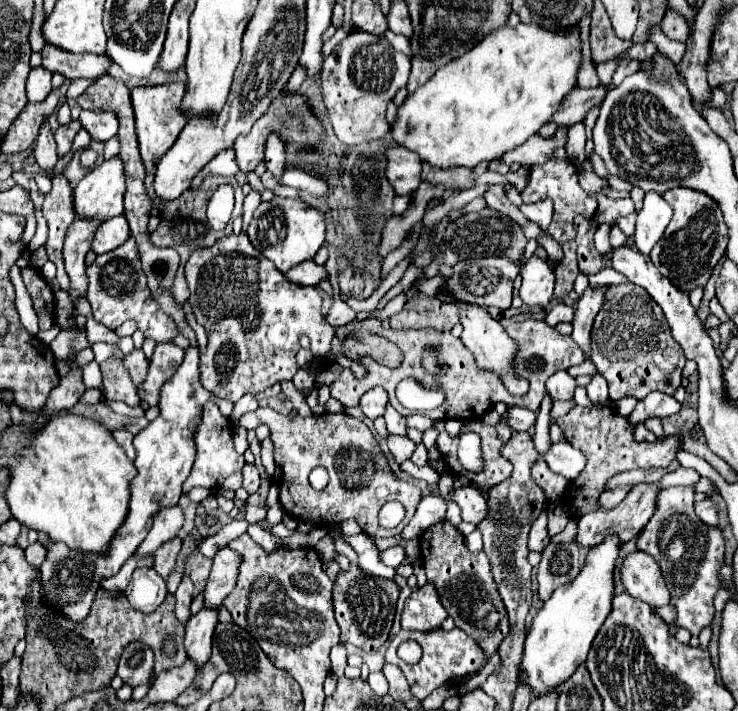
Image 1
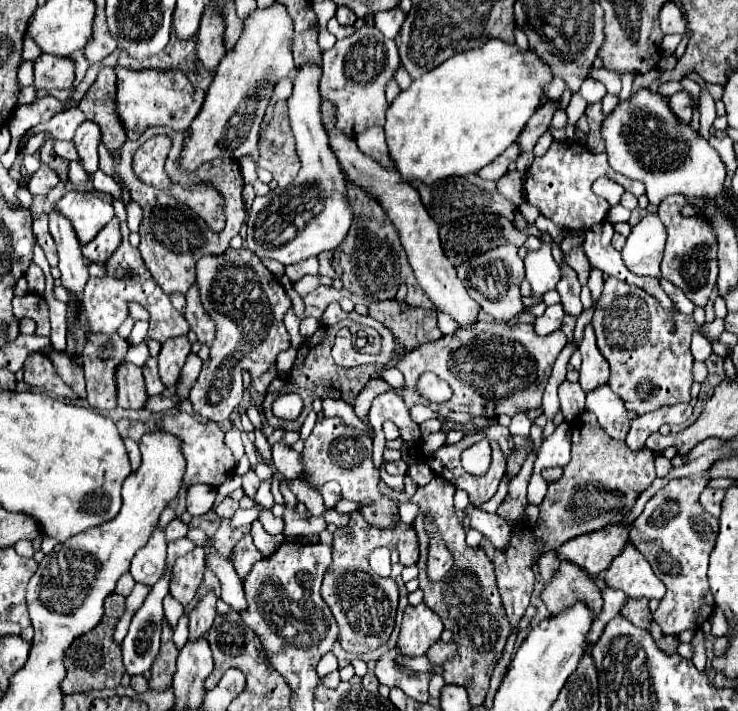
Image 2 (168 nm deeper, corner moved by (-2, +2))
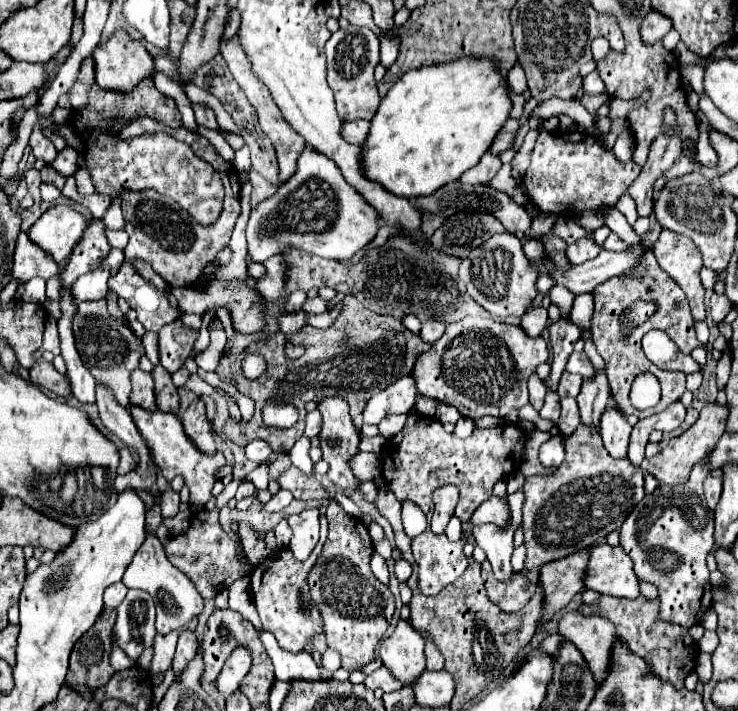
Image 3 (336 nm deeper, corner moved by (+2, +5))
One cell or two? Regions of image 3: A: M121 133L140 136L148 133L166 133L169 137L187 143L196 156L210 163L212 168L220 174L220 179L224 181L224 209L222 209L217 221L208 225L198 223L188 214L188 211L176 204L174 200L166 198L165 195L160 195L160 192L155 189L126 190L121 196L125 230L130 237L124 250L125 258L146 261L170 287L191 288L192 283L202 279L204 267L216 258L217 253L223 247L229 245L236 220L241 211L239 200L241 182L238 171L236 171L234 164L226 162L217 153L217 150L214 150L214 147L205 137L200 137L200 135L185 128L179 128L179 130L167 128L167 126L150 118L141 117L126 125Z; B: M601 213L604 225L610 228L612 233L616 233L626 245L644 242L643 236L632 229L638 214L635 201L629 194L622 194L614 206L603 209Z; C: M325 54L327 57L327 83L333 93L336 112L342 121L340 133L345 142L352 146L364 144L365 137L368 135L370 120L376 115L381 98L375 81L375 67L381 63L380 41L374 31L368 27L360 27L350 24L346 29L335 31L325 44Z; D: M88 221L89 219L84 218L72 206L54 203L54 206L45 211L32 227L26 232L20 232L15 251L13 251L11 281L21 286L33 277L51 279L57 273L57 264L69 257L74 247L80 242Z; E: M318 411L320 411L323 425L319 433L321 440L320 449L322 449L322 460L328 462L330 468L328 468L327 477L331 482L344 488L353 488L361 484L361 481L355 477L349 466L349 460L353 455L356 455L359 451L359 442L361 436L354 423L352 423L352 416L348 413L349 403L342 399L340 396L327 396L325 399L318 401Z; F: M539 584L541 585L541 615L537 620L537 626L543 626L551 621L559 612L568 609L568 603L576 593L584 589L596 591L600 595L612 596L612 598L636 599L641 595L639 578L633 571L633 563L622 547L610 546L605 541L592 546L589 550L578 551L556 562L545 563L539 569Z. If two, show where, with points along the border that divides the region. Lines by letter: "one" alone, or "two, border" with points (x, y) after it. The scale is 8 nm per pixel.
A: one
B: two, border (612, 206), (623, 216), (631, 226)
C: two, border (369, 121), (366, 118), (355, 118), (342, 122)
D: two, border (25, 232), (40, 249), (57, 263)
E: one
F: two, border (589, 550), (584, 573), (581, 577), (585, 588)

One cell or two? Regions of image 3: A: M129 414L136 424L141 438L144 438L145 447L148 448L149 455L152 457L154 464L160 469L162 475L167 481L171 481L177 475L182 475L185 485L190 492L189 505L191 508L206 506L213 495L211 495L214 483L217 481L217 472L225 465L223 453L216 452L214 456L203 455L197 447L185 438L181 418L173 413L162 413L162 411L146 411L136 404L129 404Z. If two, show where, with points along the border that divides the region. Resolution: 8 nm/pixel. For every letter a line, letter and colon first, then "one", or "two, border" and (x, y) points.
A: one

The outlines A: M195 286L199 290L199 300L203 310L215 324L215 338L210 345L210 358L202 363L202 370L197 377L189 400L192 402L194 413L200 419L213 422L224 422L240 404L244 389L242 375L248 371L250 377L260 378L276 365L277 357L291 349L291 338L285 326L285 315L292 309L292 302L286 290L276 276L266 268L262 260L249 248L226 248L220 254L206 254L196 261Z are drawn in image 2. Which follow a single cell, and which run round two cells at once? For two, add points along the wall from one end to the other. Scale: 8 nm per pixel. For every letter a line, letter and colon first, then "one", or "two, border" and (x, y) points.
A: one

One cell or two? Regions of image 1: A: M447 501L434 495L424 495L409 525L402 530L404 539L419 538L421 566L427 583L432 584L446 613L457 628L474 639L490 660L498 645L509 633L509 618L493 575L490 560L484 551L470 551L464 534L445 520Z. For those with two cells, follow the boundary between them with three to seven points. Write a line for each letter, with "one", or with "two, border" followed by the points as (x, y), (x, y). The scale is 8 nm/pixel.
A: two, border (444, 520), (432, 523), (420, 537)

